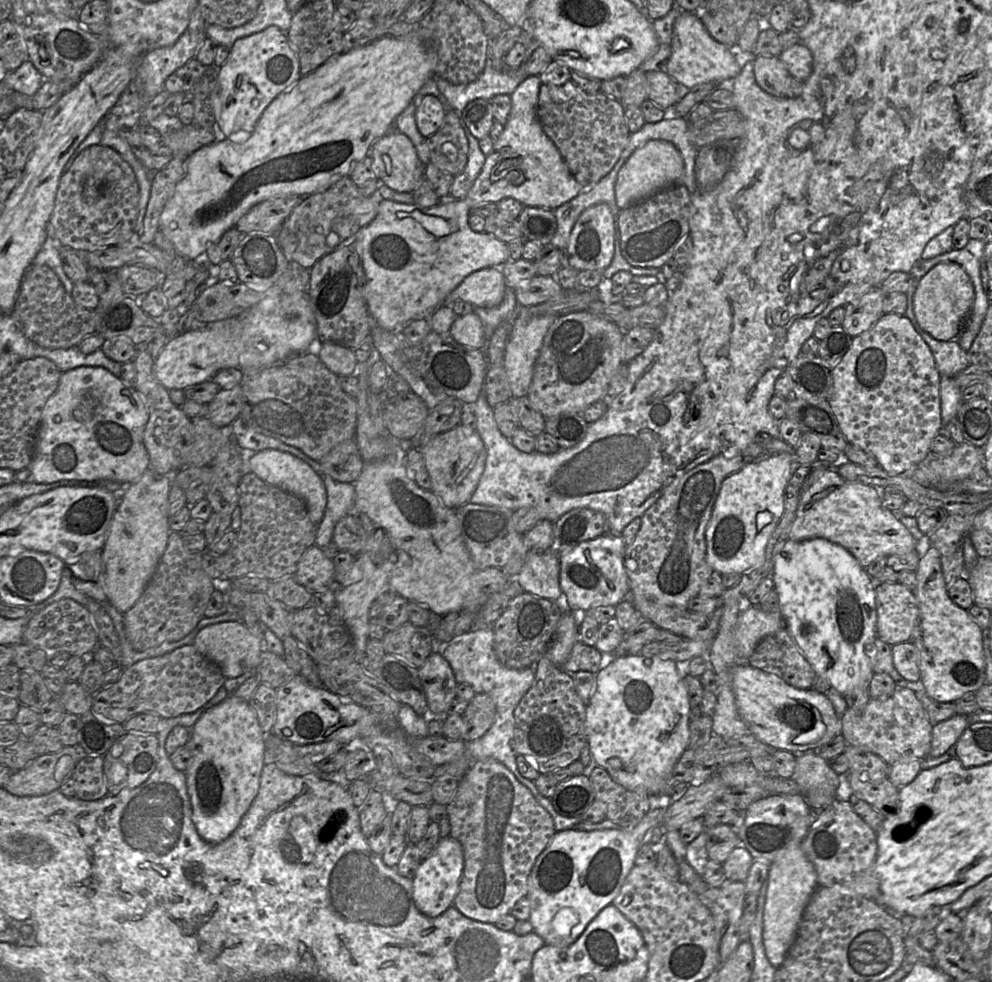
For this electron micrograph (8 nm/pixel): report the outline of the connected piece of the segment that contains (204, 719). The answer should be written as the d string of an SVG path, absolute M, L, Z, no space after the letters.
M233 694L207 710L194 724L186 743L191 758L185 773L192 821L204 841L217 844L226 840L248 812L259 791L265 736L249 702Z

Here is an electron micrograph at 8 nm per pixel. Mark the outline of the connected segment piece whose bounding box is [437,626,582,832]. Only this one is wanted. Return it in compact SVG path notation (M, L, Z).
M493 626L471 629L454 637L448 644L437 644L437 650L450 664L456 682L468 683L477 693L486 693L494 701L496 714L491 728L480 738L464 742L466 745L467 758L472 762L494 759L504 764L516 777L516 779L526 786L537 800L537 802L550 814L554 821L555 830L565 830L581 823L581 817L565 817L558 814L548 799L540 794L535 783L520 773L516 753L512 747L512 740L515 732L515 710L520 700L532 686L535 679L535 672L530 668L510 669L503 666L497 659L494 648L494 629Z

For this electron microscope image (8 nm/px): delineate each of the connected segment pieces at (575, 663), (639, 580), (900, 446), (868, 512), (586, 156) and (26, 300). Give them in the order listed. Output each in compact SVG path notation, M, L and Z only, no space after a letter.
M577 641L562 669L567 673L588 671L596 675L613 660L611 654L601 653L595 646L589 646Z
M738 454L732 458L725 458L722 455L717 455L707 460L704 463L697 465L691 470L684 473L679 478L675 479L661 494L657 501L651 505L641 516L641 525L640 528L630 545L626 547L624 553L624 566L630 583L630 592L633 595L644 595L648 598L654 599L659 603L677 606L679 608L687 608L689 601L698 596L701 586L705 581L712 575L714 572L713 569L708 565L706 561L706 541L705 541L705 530L709 519L712 514L713 506L717 495L719 493L721 484L723 480L730 474L739 471L743 468L748 462L755 461L756 459L752 457L747 457L746 455Z
M884 314L869 330L856 336L842 360L831 371L830 406L846 441L873 455L889 474L910 471L931 453L931 446L943 427L941 419L940 373L933 354L904 315Z
M816 460L803 483L803 493L790 526L788 539L824 538L852 553L863 568L879 556L905 554L916 549L916 542L896 517L886 509L880 489L842 478L837 469Z
M572 81L563 85L540 86L538 119L582 187L592 185L607 175L626 148L631 132L624 111L625 107L620 100L601 91L588 93Z
M34 265L25 272L17 296L15 314L24 334L47 349L67 349L77 346L83 338L96 332L94 311L78 305L57 274L47 265Z

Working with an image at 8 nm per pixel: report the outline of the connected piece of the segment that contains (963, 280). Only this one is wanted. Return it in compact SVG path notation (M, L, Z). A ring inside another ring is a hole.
M943 262L930 269L919 281L914 294L914 314L920 327L938 341L957 339L975 300L974 286L957 263Z

